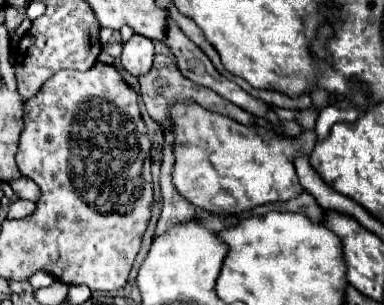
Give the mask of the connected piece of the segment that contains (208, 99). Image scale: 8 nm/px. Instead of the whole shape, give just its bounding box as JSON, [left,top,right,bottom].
[139,54,255,126]

